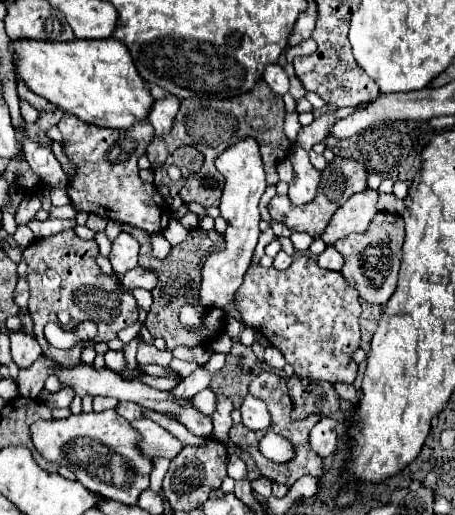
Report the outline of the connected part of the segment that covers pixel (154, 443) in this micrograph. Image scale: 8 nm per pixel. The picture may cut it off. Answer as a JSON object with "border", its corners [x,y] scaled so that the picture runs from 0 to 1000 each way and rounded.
{"border":[[[297,814],[297,817],[288,817],[288,829],[297,837],[305,837],[305,845],[310,845],[305,868],[327,887],[380,891],[402,872],[402,860],[389,849],[380,849],[371,837],[363,837],[332,814]]]}

